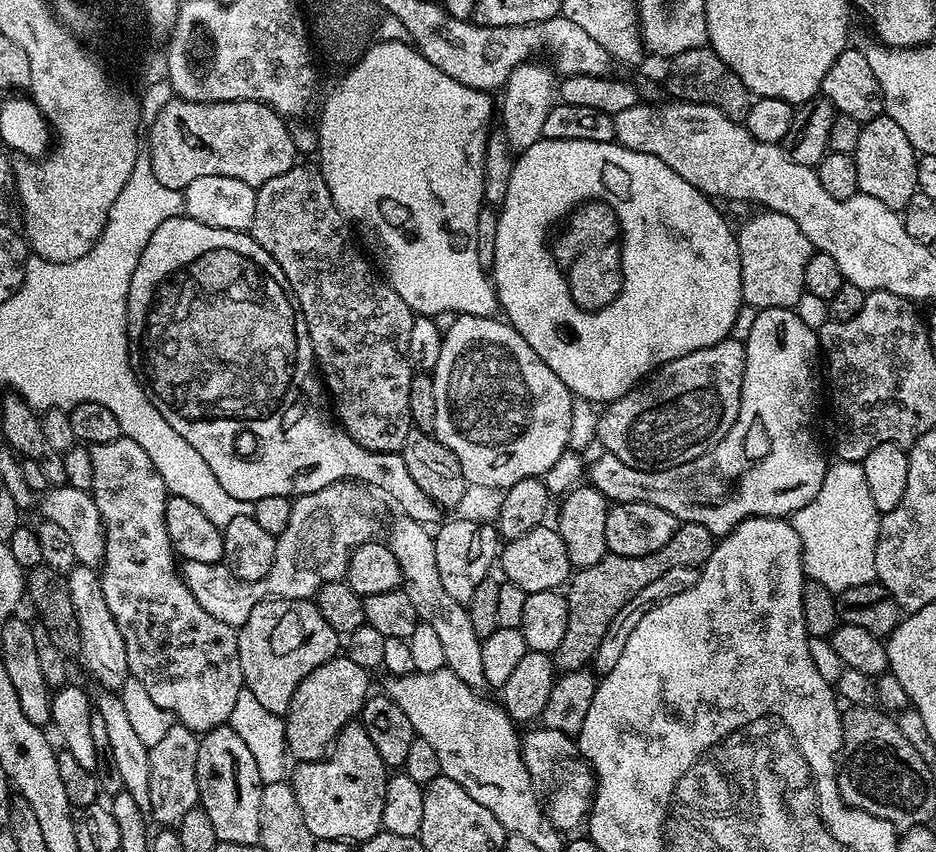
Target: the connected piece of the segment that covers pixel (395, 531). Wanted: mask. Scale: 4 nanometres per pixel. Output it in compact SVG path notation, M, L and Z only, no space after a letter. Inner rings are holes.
M407 518L399 519L393 522L392 533L386 537L386 543L398 558L403 591L407 592L410 602L414 602L414 610L420 615L421 621L434 626L434 631L438 633L438 639L442 641L442 647L446 653L446 667L454 674L458 674L458 678L462 678L471 688L483 689L486 685L486 673L482 670L480 639L474 634L474 626L470 626L467 607L454 602L454 598L450 598L450 594L446 594L446 589L442 587L442 577L438 574L438 558L434 558L436 542L433 533L425 525L418 522Z

